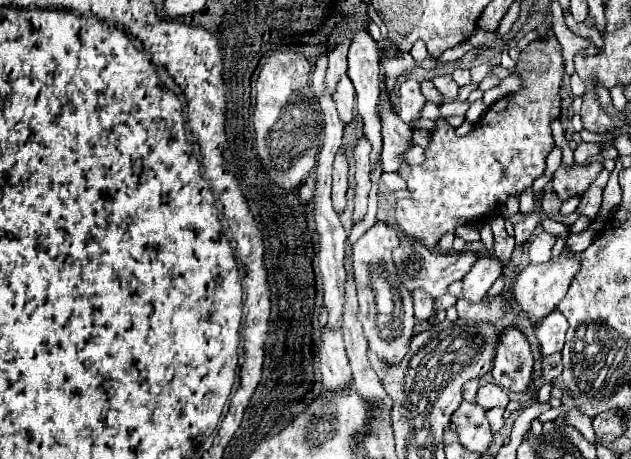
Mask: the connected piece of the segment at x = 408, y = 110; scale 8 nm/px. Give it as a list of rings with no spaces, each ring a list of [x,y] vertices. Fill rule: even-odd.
[[[406,79],[400,89],[398,89],[398,95],[400,95],[400,119],[404,119],[406,123],[410,123],[412,119],[418,117],[422,105],[426,103],[424,95],[420,93],[420,83],[416,79]]]

